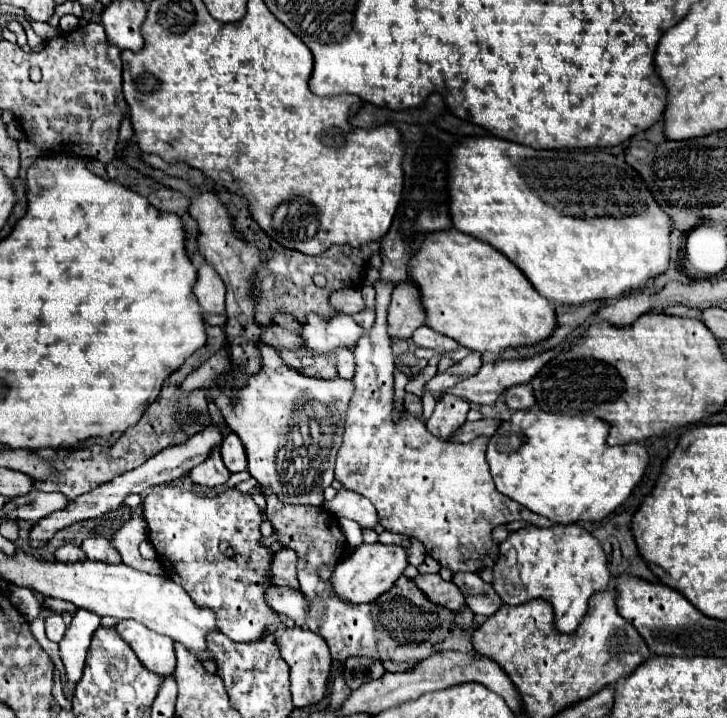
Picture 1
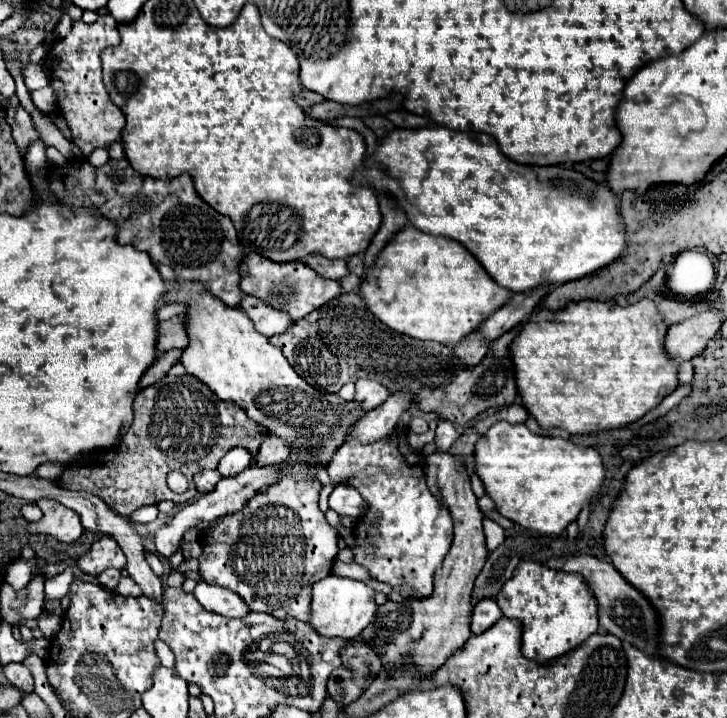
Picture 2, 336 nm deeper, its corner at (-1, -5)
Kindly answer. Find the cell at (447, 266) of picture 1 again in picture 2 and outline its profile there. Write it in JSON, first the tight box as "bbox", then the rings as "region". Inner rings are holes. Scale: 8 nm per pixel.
{"bbox":[361,224,511,344],"region":[[[409,224],[377,256],[377,262],[365,274],[361,296],[383,324],[401,334],[459,344],[491,312],[509,302],[511,292],[499,286],[465,246],[449,238],[429,236]]]}

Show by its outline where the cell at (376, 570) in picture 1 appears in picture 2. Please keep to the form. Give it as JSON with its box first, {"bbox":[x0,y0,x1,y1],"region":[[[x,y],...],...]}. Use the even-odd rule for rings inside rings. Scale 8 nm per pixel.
{"bbox":[311,576,377,640],"region":[[[327,576],[313,584],[313,602],[311,602],[311,626],[323,636],[339,636],[345,640],[357,638],[377,614],[375,590],[361,580],[341,578],[341,576]]]}

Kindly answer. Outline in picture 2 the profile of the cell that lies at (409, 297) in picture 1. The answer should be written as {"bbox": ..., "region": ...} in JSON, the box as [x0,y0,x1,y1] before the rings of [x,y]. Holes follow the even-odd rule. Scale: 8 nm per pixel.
{"bbox":[355,378,389,410],"region":[[[359,378],[355,384],[357,384],[355,400],[361,402],[365,410],[377,408],[389,396],[389,388],[385,388],[381,382],[375,382],[375,380],[369,380],[369,378]]]}

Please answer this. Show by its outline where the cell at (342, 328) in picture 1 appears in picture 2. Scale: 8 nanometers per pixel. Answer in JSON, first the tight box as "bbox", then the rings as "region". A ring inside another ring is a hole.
{"bbox":[241,296,293,338],"region":[[[245,296],[241,300],[241,308],[253,320],[255,330],[263,336],[269,336],[269,338],[285,332],[293,324],[291,316],[285,310],[275,310],[273,306],[265,304],[253,296]]]}

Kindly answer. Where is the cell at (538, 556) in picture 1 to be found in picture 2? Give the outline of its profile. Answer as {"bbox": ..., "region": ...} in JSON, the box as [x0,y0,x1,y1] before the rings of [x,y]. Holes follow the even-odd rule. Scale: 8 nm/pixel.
{"bbox":[497,562,599,662],"region":[[[523,562],[513,578],[505,582],[501,592],[497,594],[497,604],[507,618],[517,618],[523,624],[523,654],[535,662],[551,662],[557,656],[563,656],[577,648],[583,640],[599,630],[597,622],[597,600],[581,574],[553,570],[539,562]]]}

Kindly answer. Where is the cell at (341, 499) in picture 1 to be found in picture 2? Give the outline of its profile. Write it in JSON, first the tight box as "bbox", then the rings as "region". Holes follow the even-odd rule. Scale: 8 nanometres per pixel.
{"bbox":[329,484,367,518],"region":[[[349,484],[335,486],[335,490],[329,496],[329,508],[333,508],[341,516],[351,516],[351,518],[361,518],[367,512],[363,496]]]}

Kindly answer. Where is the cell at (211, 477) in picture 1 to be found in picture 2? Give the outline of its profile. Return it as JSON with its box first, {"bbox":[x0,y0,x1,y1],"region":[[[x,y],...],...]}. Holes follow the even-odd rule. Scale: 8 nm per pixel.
{"bbox":[195,470,221,494],"region":[[[203,470],[195,476],[195,486],[199,494],[207,494],[213,492],[213,488],[217,486],[217,482],[221,480],[221,474],[217,470]]]}

